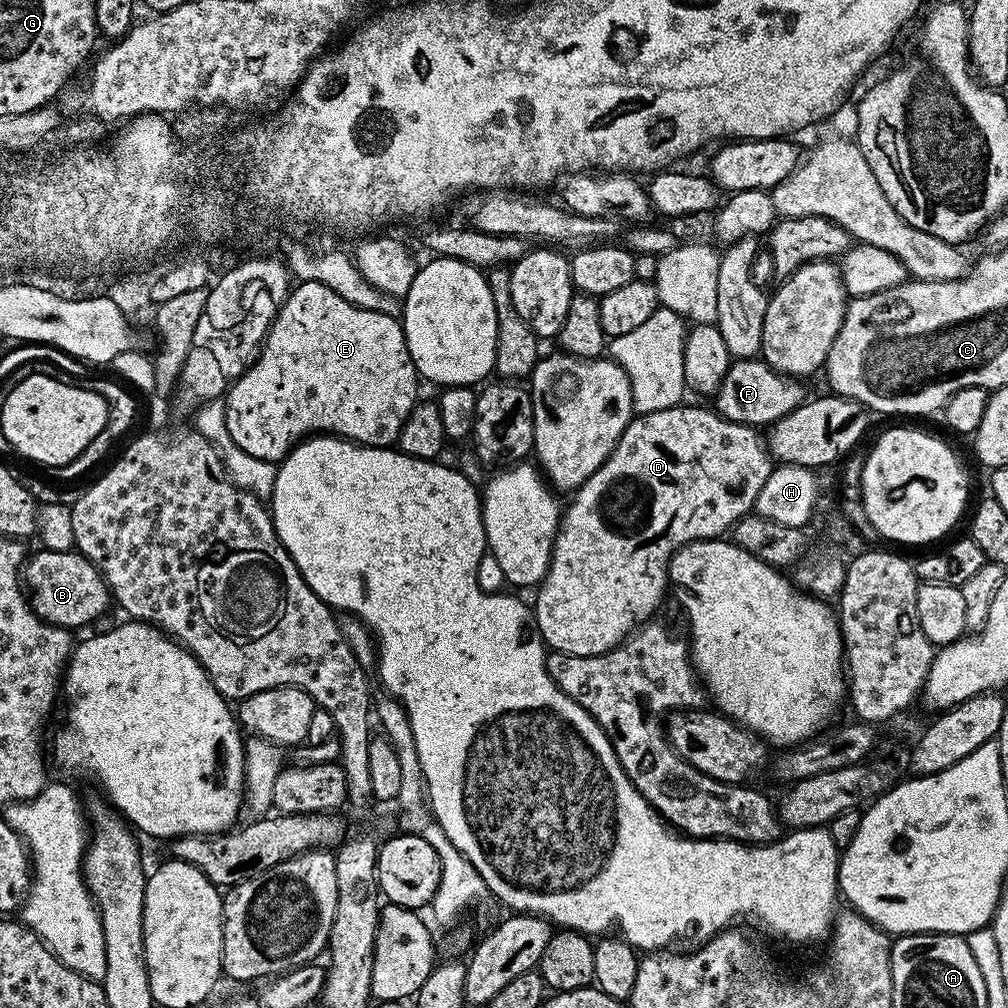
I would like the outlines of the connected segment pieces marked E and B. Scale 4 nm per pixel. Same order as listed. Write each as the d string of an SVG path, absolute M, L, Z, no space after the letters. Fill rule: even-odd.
M322 282L297 283L295 287L277 308L268 335L259 345L260 357L231 381L223 397L230 438L246 454L273 462L283 460L295 445L313 434L339 436L365 448L395 445L410 410L418 402L418 373L406 346L403 323L395 315L359 308L338 298Z
M42 550L27 557L22 584L32 605L32 613L45 624L77 630L92 624L113 603L108 584L96 565L75 550Z

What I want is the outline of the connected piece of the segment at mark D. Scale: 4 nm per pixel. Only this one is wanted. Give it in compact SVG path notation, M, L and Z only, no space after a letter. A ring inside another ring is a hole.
M677 406L675 408L667 408L666 410L658 410L657 412L646 412L637 415L626 426L626 430L622 434L622 438L618 438L618 446L614 446L614 450L606 458L606 462L602 462L602 466L598 466L598 470L594 470L594 474L590 474L590 478L586 478L586 482L582 487L577 488L572 500L563 509L560 518L560 527L556 529L556 539L552 542L552 556L548 559L548 573L544 575L544 579L540 581L536 592L536 608L534 604L534 628L538 633L541 641L553 652L565 652L567 656L597 656L603 652L609 652L612 648L616 647L621 640L626 636L632 635L636 631L637 627L645 622L651 621L652 616L656 612L656 607L664 600L664 592L666 596L666 589L669 587L668 583L668 563L672 561L672 554L676 552L682 546L691 544L693 540L714 540L723 537L725 533L731 529L732 525L737 520L741 520L743 516L749 515L756 507L756 499L758 498L758 490L762 490L762 486L766 486L766 478L772 473L774 467L774 461L768 451L768 446L765 437L761 435L757 429L752 428L749 424L735 424L729 420L724 419L719 412L708 408L684 408L685 406Z

